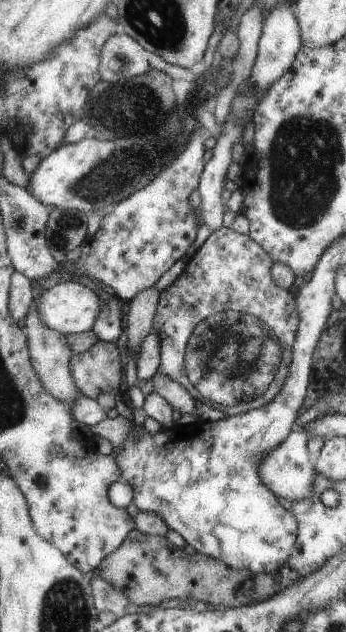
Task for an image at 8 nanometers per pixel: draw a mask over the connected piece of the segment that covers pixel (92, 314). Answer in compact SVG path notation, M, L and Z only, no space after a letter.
M67 281L56 283L51 288L43 290L43 293L33 301L31 309L38 311L41 321L49 329L66 336L67 334L78 334L91 330L102 305L103 302L97 298L93 290L80 284L80 282Z

